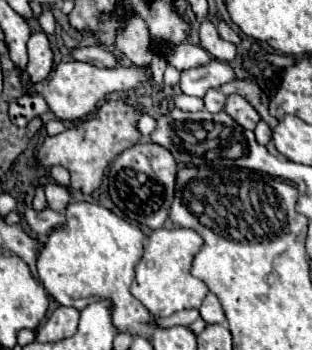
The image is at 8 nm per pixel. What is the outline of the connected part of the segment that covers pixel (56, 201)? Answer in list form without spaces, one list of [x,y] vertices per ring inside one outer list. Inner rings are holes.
[[[49,183],[47,187],[44,187],[45,195],[47,195],[47,207],[61,213],[63,207],[67,207],[69,203],[69,193],[65,187],[59,187],[55,183]]]

